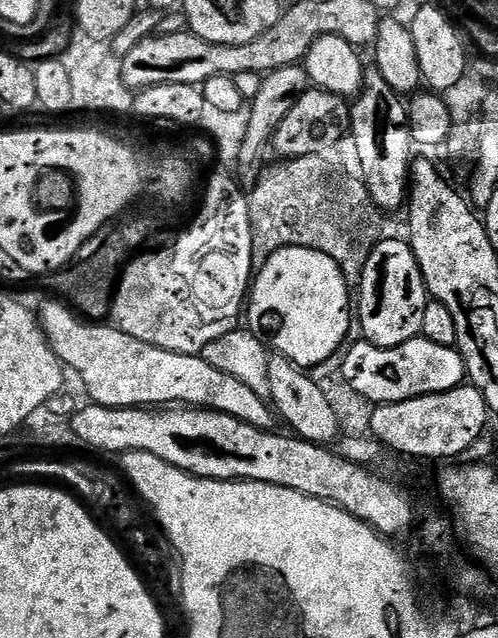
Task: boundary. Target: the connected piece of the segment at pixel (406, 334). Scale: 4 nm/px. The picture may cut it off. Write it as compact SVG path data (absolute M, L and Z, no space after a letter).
M405 239L379 240L368 258L368 266L362 271L362 283L356 292L356 320L362 323L362 332L369 343L381 348L395 348L404 342L408 342L413 336L419 335L424 322L424 306L428 302L426 283L422 277L420 266L414 257L414 251L410 249Z

